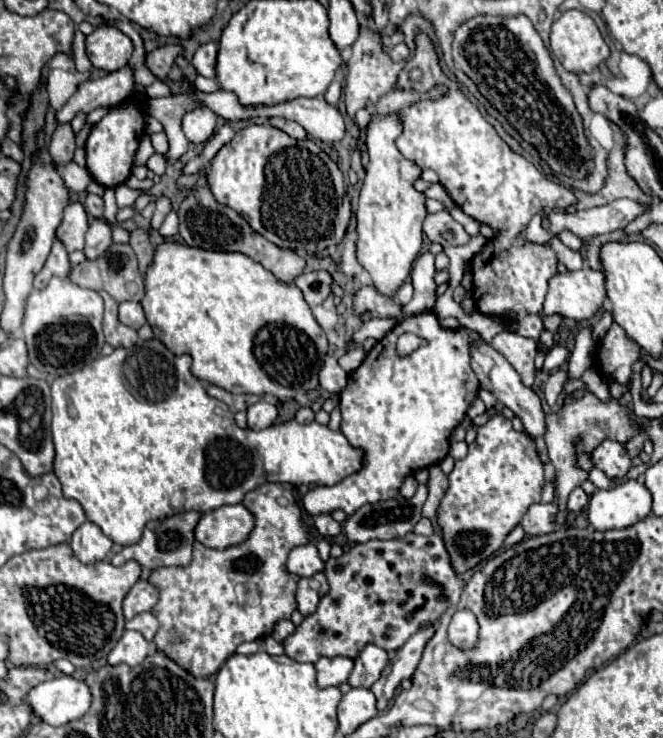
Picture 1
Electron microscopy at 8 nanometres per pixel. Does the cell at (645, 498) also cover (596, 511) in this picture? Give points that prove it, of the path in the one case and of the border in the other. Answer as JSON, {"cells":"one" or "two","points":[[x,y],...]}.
{"cells":"one","points":[[621,508]]}

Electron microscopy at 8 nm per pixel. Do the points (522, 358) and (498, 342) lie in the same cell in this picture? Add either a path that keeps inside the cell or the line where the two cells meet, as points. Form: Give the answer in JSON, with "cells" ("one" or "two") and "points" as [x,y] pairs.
{"cells":"one","points":[[511,352]]}

